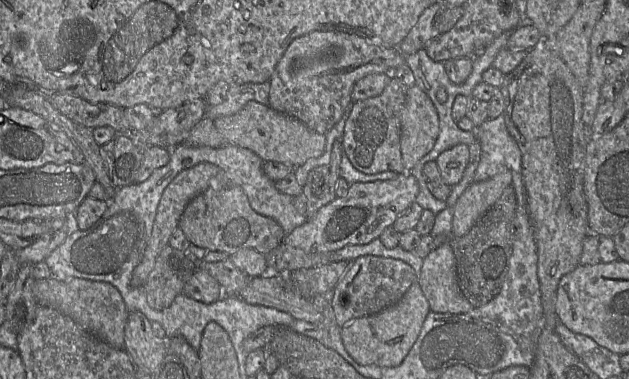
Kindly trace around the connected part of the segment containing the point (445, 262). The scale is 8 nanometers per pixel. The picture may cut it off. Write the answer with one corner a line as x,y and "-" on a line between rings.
443,242
423,259
416,282
432,312
459,314
474,309
460,292
449,242

